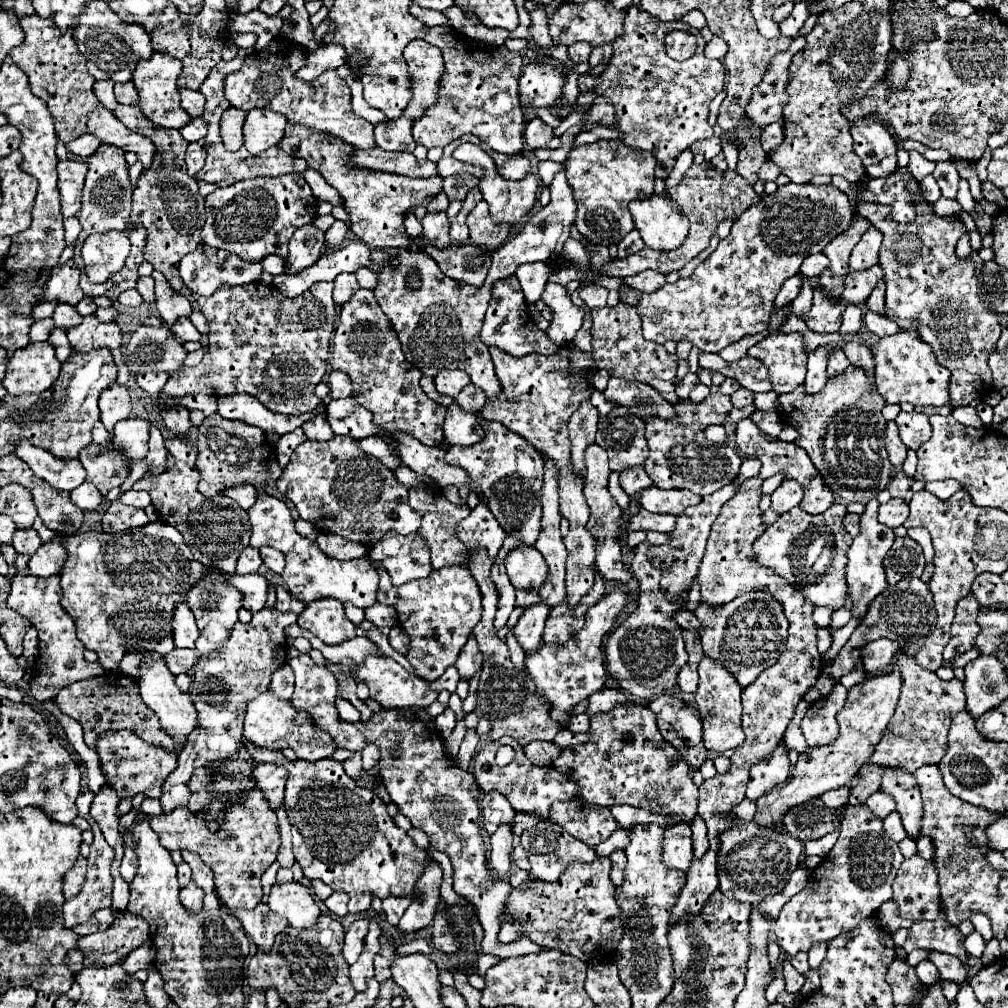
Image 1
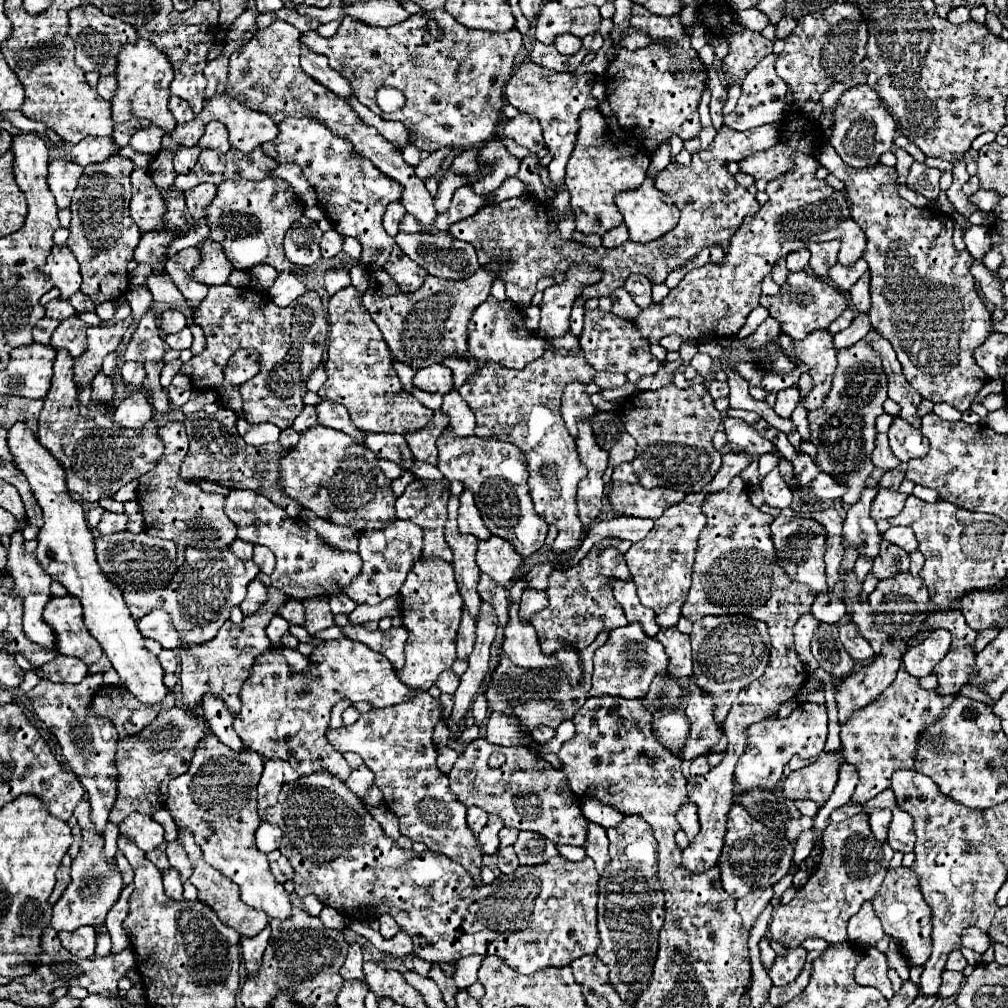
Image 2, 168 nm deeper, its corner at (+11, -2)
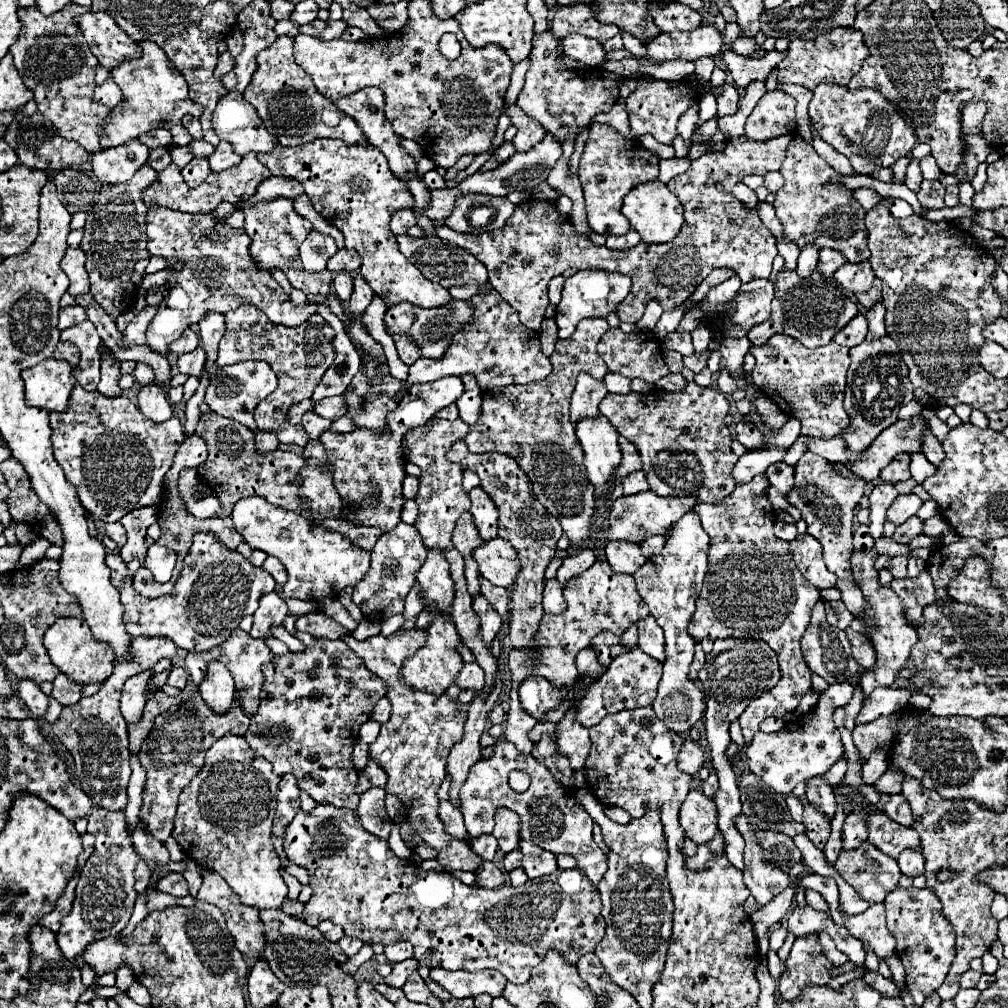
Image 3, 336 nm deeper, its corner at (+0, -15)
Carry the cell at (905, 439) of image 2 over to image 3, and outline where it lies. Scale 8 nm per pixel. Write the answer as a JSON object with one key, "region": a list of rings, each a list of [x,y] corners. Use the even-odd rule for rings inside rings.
{"region":[[[914,452],[914,454],[910,454],[910,472],[912,472],[912,478],[918,484],[922,484],[928,476],[932,476],[936,472],[936,466],[922,452]]]}

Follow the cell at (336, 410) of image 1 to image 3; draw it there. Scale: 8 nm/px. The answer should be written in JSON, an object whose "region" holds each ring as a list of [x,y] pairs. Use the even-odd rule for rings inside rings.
{"region":[[[332,396],[332,398],[324,398],[320,402],[316,402],[316,408],[314,408],[316,414],[320,414],[322,418],[328,418],[328,420],[338,420],[344,416],[346,408],[344,408],[344,398],[342,396]]]}

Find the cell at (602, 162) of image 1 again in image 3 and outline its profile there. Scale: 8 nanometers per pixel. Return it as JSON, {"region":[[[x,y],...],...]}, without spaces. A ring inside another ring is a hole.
{"region":[[[594,122],[580,158],[578,178],[584,190],[590,228],[602,236],[620,236],[630,230],[628,218],[620,212],[622,200],[638,184],[658,180],[658,156],[648,152],[638,140],[622,138],[612,126]]]}

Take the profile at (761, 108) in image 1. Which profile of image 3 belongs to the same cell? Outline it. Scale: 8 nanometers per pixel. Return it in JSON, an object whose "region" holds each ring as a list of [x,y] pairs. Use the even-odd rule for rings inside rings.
{"region":[[[778,88],[766,92],[748,116],[744,136],[750,140],[768,140],[782,134],[794,134],[794,106],[796,100],[790,94]]]}

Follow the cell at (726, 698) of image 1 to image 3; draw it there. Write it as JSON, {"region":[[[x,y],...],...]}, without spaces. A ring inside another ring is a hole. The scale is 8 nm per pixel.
{"region":[[[686,739],[678,754],[678,768],[686,774],[698,774],[698,770],[704,766],[708,758],[710,748],[704,748],[702,744]]]}

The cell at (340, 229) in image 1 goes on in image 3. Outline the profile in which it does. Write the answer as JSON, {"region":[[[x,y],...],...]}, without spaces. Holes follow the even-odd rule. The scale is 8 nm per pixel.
{"region":[[[340,248],[326,266],[330,272],[340,274],[340,272],[356,272],[360,268],[360,254],[356,250],[348,250],[348,248]]]}

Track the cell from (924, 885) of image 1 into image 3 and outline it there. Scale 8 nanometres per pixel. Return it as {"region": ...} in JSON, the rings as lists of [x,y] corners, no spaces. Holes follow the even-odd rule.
{"region":[[[896,888],[886,896],[886,922],[890,934],[896,938],[896,954],[906,968],[906,988],[914,998],[916,1006],[922,1006],[926,996],[934,992],[946,978],[954,960],[954,932],[948,920],[942,916],[940,900],[928,888]]]}

